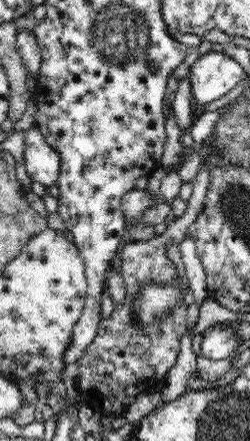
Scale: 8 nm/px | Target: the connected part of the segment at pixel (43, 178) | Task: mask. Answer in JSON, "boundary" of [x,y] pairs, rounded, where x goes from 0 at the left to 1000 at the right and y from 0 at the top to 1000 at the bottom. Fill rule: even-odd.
{"boundary":[[[148,286],[120,288],[100,306],[96,376],[116,401],[184,426],[232,410],[244,356],[208,336]]]}

